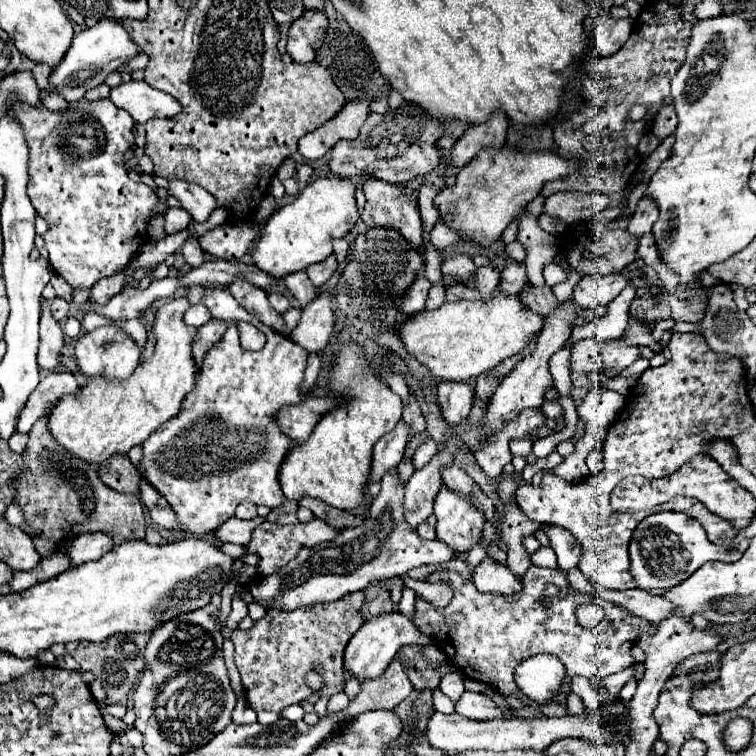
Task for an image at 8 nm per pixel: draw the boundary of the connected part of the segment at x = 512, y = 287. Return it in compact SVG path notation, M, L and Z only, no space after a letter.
M512 262L508 264L508 268L502 272L500 278L500 290L508 290L508 294L518 296L518 290L528 282L526 276L526 264L524 262Z

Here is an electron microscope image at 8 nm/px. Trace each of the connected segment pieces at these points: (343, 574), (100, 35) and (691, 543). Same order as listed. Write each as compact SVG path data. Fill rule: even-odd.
M396 468L382 478L382 490L370 506L370 518L358 528L342 530L332 542L320 542L312 548L300 550L298 558L282 566L276 574L258 580L258 604L264 608L278 608L292 612L300 606L312 606L316 602L336 602L352 592L366 590L372 582L384 582L394 576L408 574L412 568L422 564L442 564L452 558L466 558L456 554L450 546L440 540L424 540L414 532L402 512L404 486L398 482Z
M104 18L96 26L86 28L80 34L74 36L74 40L72 40L72 44L66 52L66 58L62 58L62 62L52 70L50 80L48 80L48 88L44 90L44 94L56 92L66 102L76 102L84 96L86 90L96 88L98 84L102 84L104 78L112 70L118 70L120 66L126 64L128 58L132 58L136 54L138 54L138 48L130 40L130 36L122 28L122 24L118 20Z
M656 512L640 520L630 540L630 572L638 588L660 592L686 580L704 562L736 562L748 548L748 540L740 542L734 550L708 542L704 528L694 518L680 512Z

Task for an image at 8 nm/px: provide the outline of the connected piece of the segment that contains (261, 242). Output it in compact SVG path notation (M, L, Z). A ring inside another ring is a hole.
M340 176L314 178L290 204L280 210L262 226L262 234L254 244L254 264L274 278L282 278L290 272L306 270L310 264L322 262L332 254L332 240L342 238L358 220L356 208L356 184Z

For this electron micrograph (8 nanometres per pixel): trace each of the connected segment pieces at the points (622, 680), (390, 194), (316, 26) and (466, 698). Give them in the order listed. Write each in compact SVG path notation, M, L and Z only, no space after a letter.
M636 662L634 666L626 668L624 672L618 672L618 674L608 676L608 678L606 678L606 682L604 682L604 686L606 686L610 692L614 692L614 694L616 694L616 692L618 692L618 690L620 690L620 688L622 688L622 686L624 686L632 676L634 676L634 672L636 672L640 666L644 666L644 664L642 664L642 662Z
M362 178L362 190L366 194L366 206L362 220L368 226L390 226L404 234L412 246L422 244L420 210L400 184L390 184L380 178Z
M304 8L302 16L296 18L290 24L288 34L288 54L294 58L294 62L312 62L316 56L316 50L322 46L322 40L326 36L328 28L328 16L324 10L316 8Z
M464 692L462 698L456 702L456 712L472 720L514 718L512 712L502 712L502 708L496 706L496 702L490 700L486 694L476 694L476 692Z

